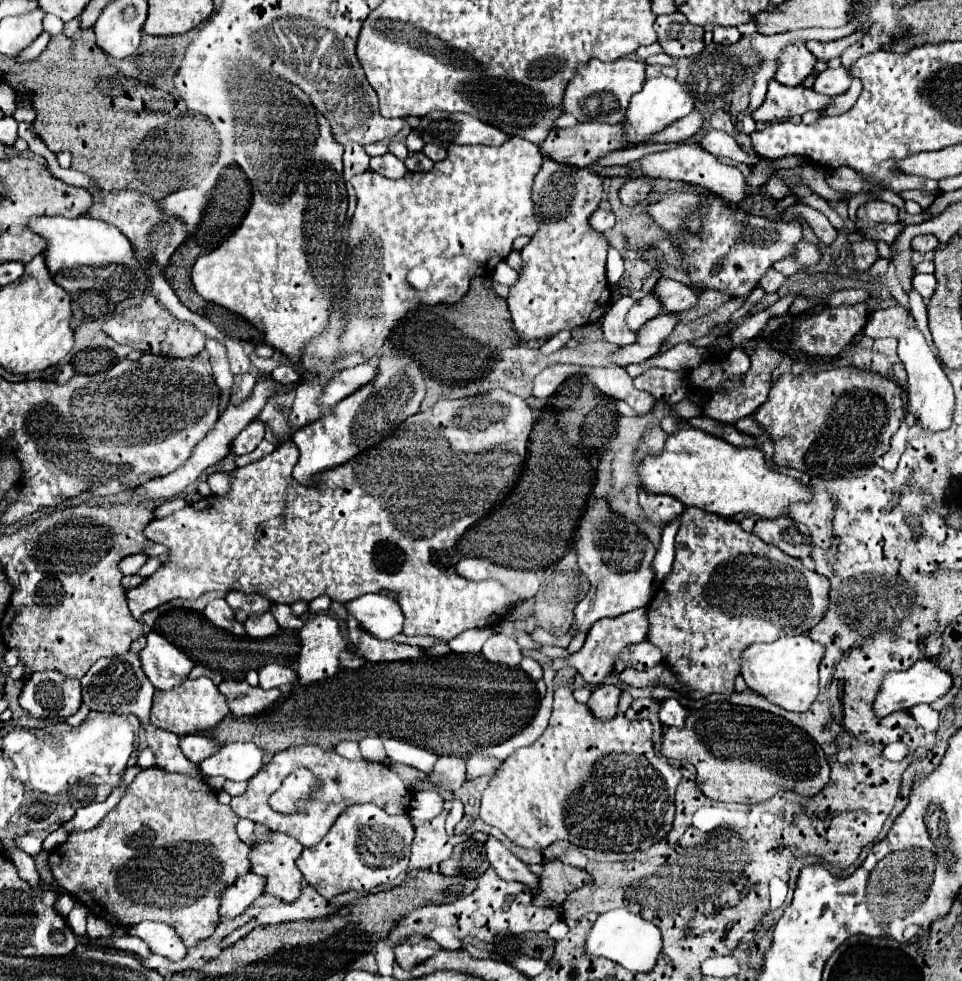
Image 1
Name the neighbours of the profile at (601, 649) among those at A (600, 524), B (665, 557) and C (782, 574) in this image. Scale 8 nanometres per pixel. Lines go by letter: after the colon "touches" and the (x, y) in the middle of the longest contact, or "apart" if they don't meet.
A: touches (614, 617)
B: apart
C: touches (648, 622)

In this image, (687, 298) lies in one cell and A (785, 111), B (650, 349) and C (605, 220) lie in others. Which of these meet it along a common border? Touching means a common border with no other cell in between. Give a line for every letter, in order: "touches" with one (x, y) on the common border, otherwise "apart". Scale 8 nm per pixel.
A: apart
B: touches (669, 312)
C: apart

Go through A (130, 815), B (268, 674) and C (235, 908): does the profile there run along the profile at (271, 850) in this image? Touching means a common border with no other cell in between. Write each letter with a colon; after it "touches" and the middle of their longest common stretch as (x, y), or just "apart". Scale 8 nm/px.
A: touches (249, 858)
B: apart
C: touches (260, 875)

